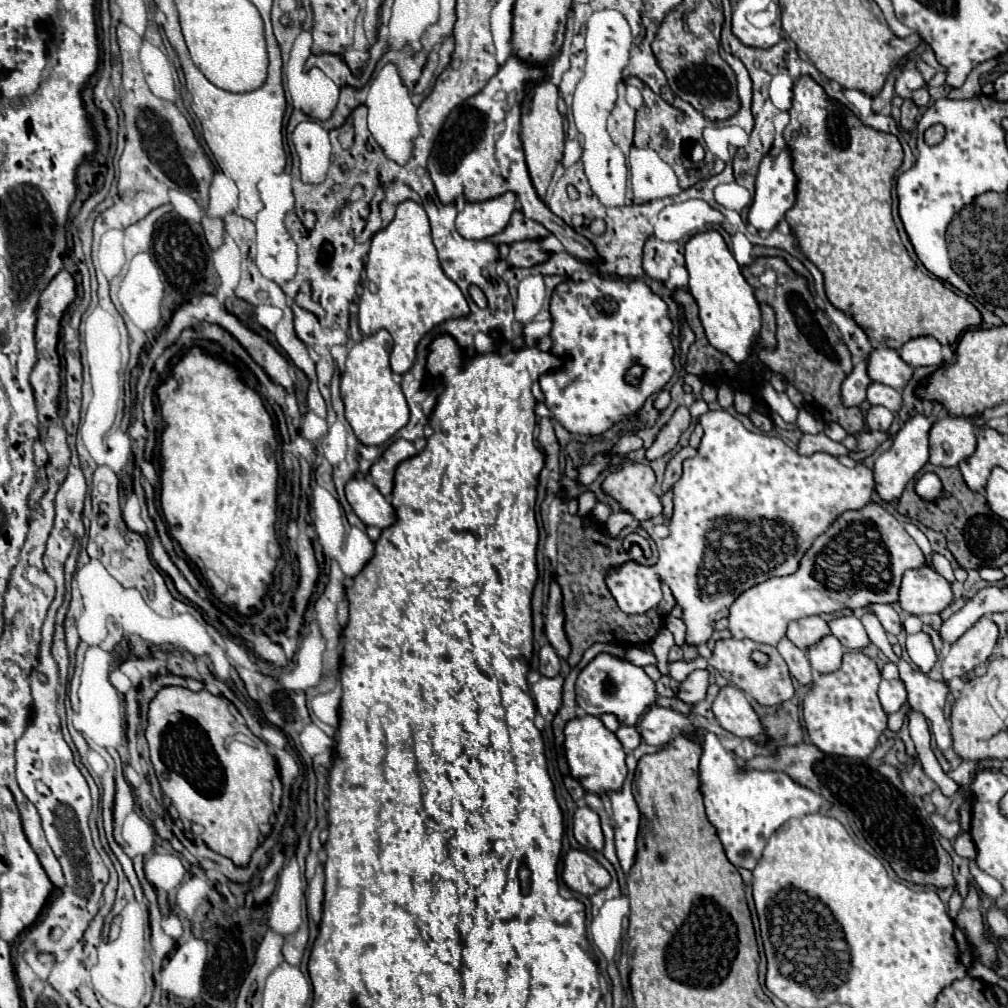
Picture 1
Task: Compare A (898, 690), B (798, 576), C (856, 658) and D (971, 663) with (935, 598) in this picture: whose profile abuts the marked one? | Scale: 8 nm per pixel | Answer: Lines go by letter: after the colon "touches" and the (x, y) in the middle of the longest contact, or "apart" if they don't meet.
A: apart
B: touches (901, 581)
C: apart
D: apart

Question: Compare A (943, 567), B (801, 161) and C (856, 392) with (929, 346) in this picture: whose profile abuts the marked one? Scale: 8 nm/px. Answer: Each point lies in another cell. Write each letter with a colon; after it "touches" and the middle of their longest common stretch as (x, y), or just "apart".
A: apart
B: touches (925, 335)
C: apart

